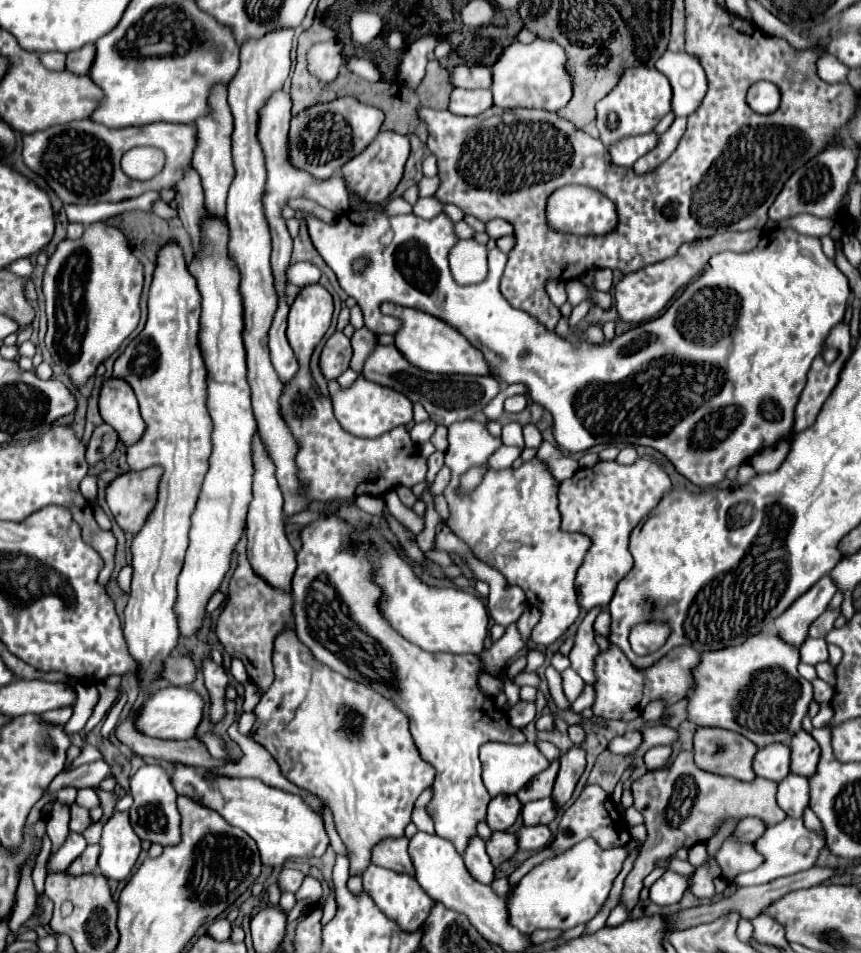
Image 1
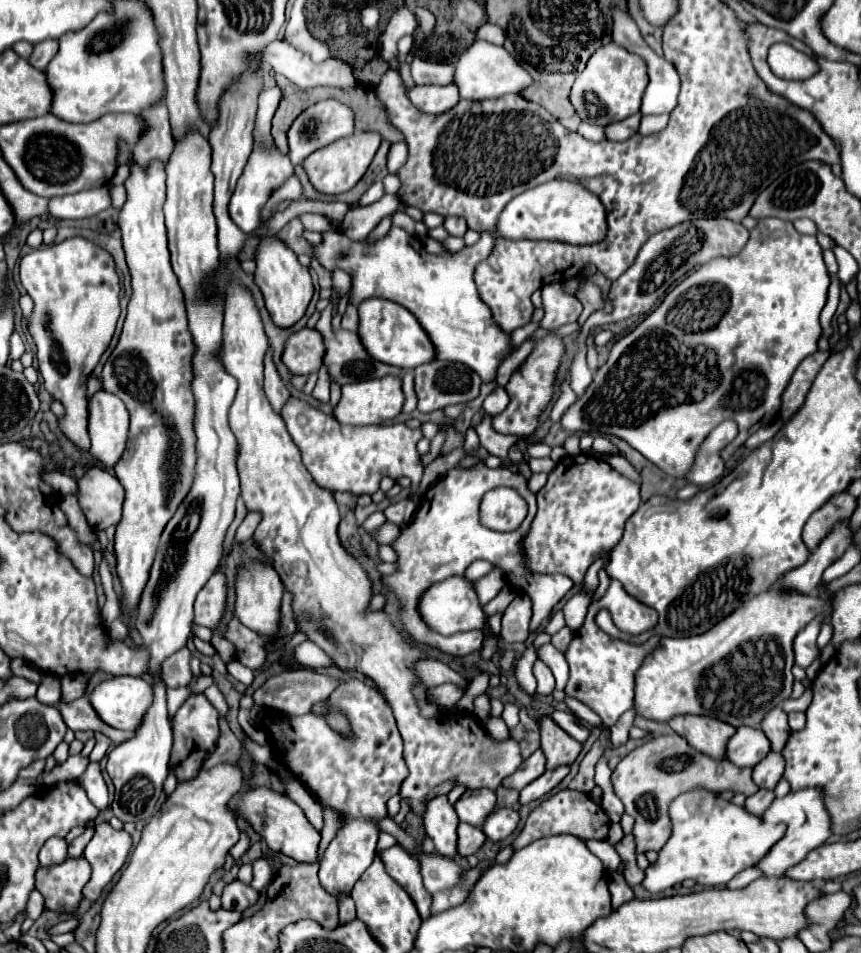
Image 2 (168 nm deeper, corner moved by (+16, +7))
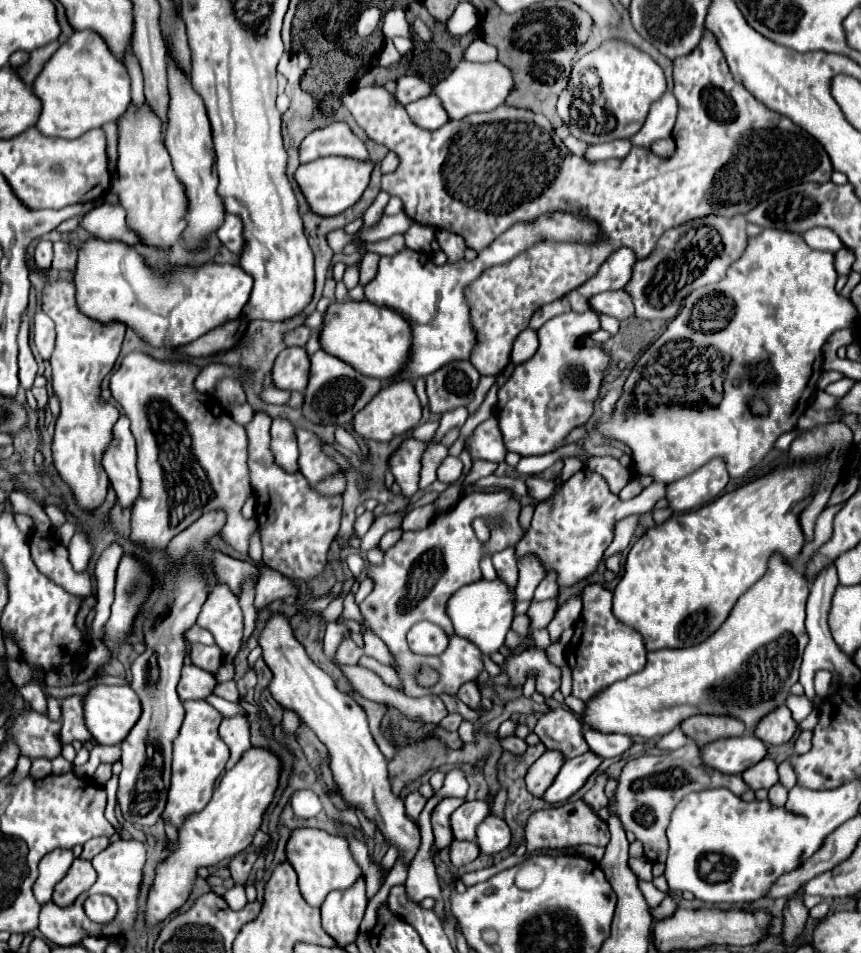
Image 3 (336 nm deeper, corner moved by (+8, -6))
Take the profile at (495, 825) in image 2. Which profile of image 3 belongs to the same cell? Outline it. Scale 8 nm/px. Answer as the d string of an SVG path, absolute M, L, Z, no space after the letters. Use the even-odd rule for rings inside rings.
M490 814L478 826L478 838L476 838L476 842L478 842L482 854L502 852L510 844L510 840L512 840L510 826L502 818L498 818L494 814Z

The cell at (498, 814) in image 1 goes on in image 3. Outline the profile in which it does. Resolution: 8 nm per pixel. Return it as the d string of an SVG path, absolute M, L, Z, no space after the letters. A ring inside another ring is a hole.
M484 800L464 802L452 814L452 832L456 840L476 840L476 828L480 822L490 816L490 804Z

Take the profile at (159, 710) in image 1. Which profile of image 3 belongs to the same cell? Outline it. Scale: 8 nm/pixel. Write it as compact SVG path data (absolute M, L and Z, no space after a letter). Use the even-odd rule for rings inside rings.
M94 686L84 696L84 718L98 744L120 744L140 718L140 698L130 686Z

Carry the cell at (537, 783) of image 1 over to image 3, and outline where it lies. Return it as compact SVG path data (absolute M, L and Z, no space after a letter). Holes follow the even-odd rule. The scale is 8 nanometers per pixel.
M544 752L528 770L526 774L526 784L528 784L528 792L534 794L536 798L540 798L550 784L554 782L554 778L558 776L560 768L564 764L564 756L560 752Z

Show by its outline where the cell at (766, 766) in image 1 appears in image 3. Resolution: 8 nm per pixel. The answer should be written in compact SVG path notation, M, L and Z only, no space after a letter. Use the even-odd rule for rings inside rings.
M756 736L724 738L702 748L702 760L722 774L742 774L766 756L768 748Z

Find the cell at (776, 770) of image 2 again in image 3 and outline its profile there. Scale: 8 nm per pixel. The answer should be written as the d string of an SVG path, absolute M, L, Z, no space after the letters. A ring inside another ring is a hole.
M764 758L762 762L758 762L756 766L748 768L744 774L742 774L744 782L752 788L752 790L760 790L760 788L766 788L770 790L776 782L778 782L778 766L774 760L770 758Z

